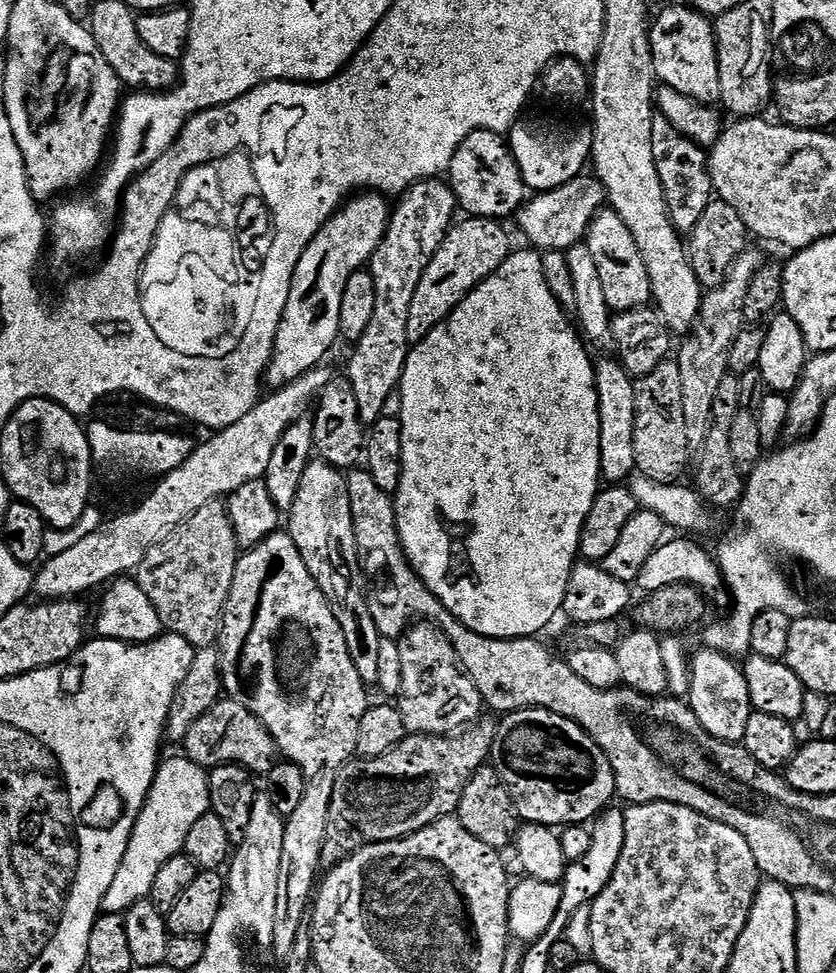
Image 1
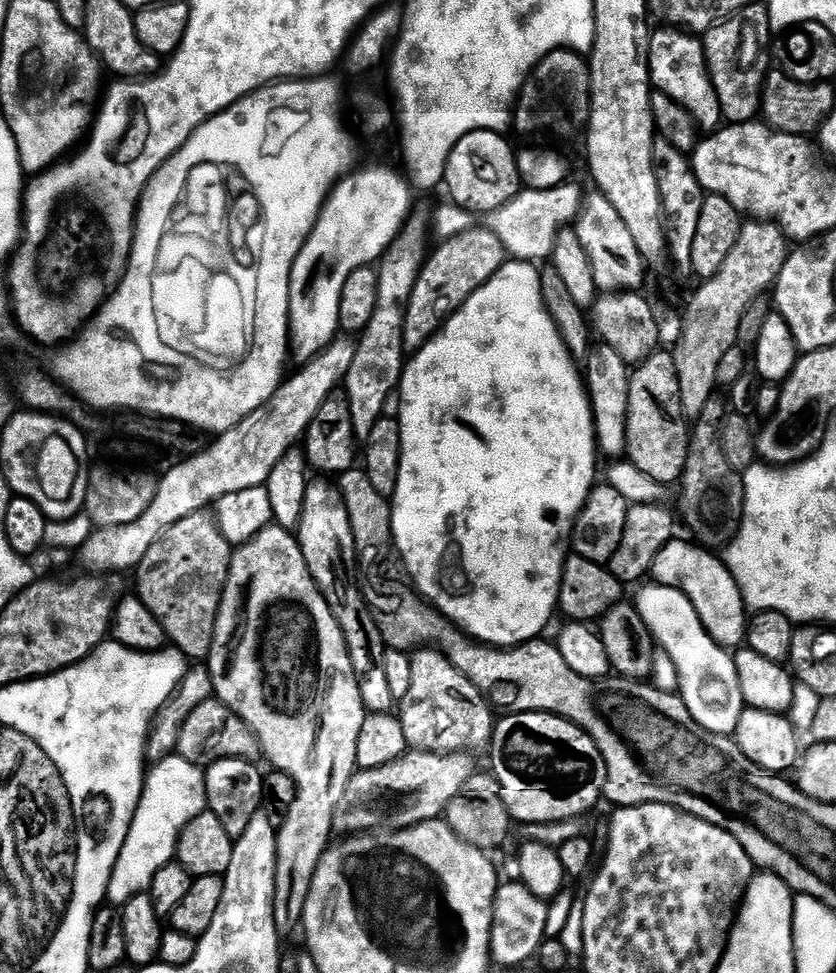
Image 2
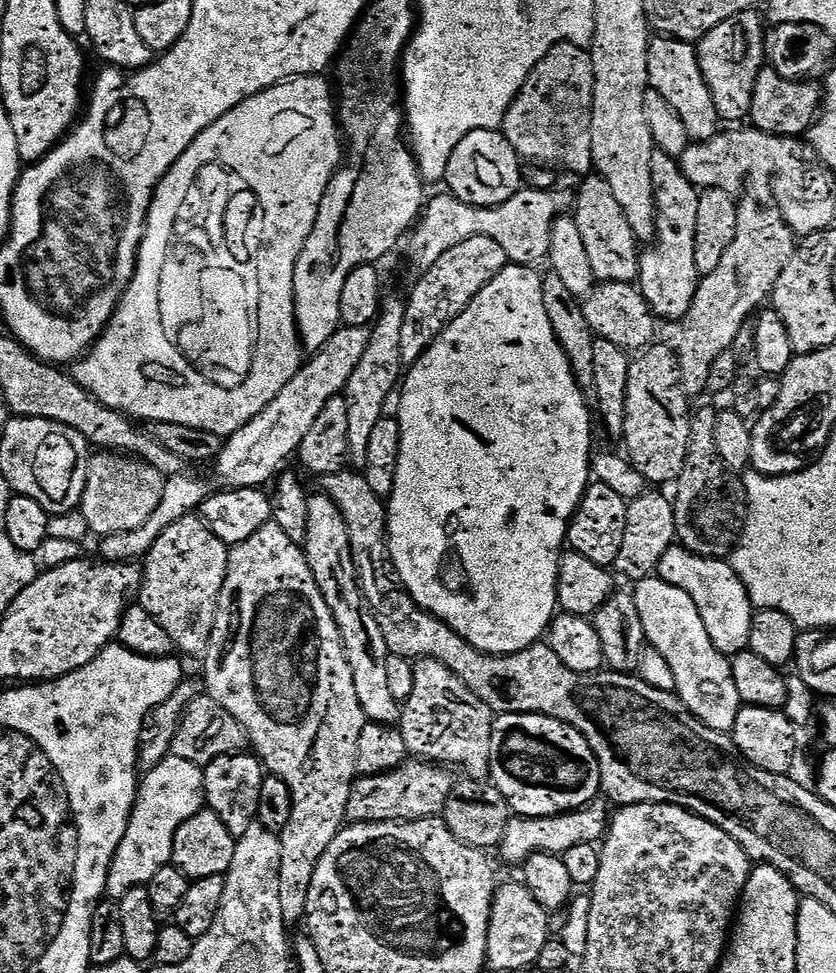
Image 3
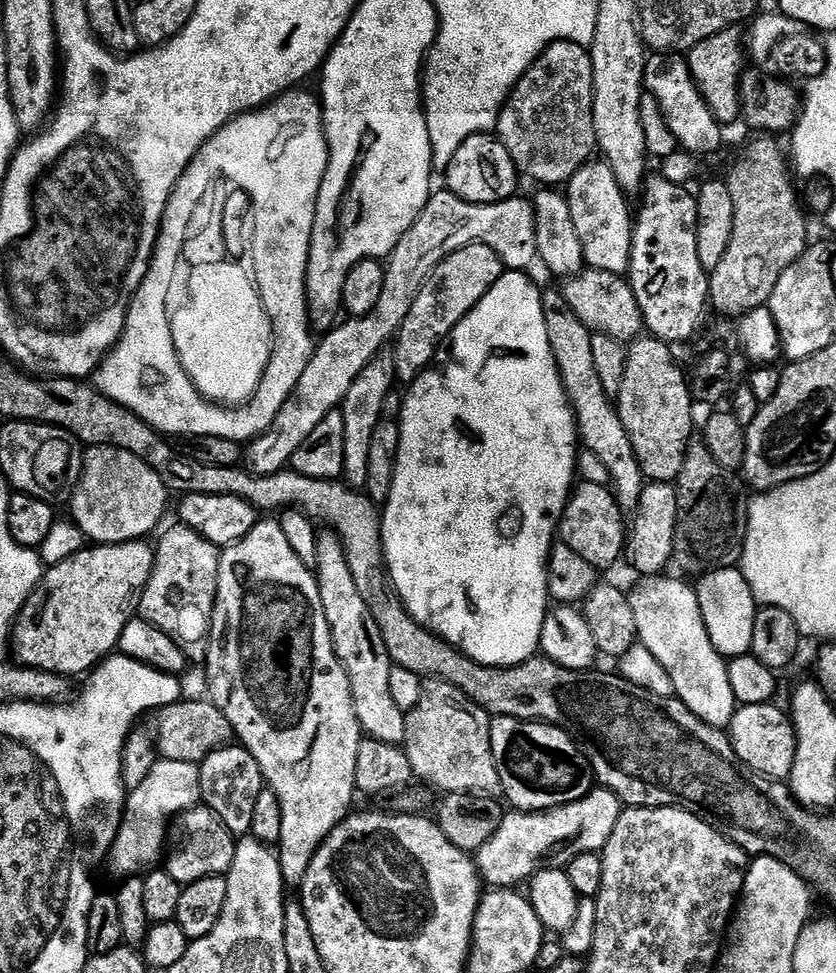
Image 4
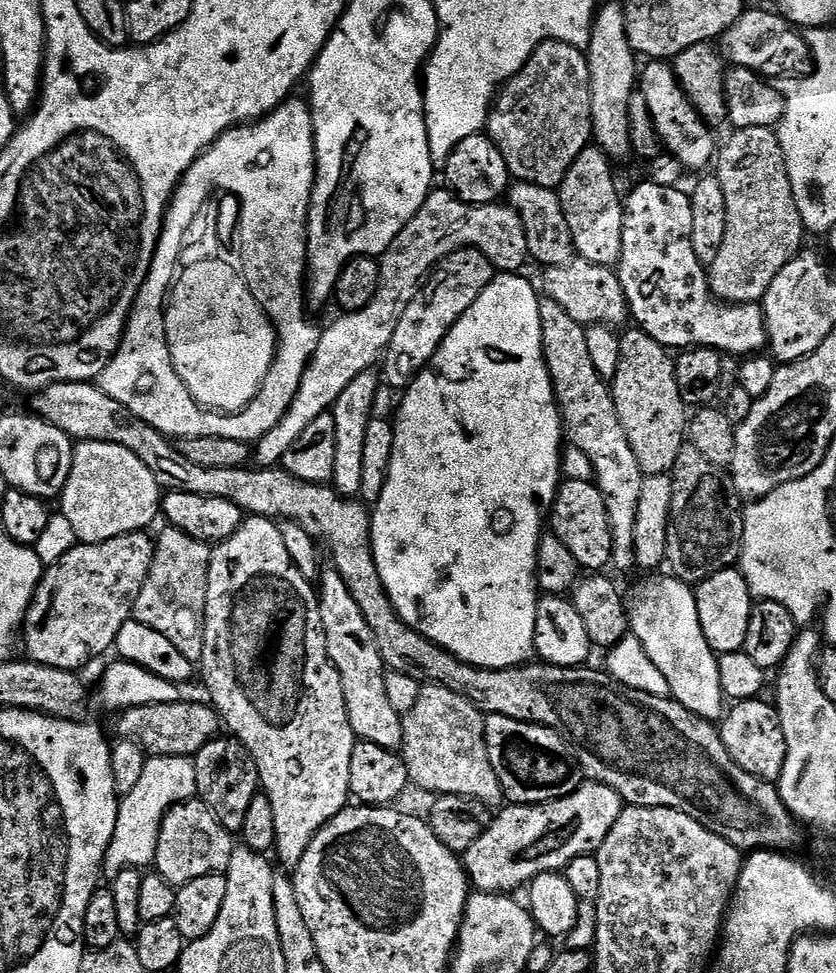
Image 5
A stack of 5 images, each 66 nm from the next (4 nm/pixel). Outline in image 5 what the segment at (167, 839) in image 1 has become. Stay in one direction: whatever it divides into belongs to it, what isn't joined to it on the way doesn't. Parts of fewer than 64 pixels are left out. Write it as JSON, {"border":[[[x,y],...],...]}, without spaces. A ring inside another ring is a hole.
{"border":[[[153,756],[142,770],[138,787],[120,800],[120,813],[110,846],[104,855],[103,871],[115,874],[127,868],[147,869],[156,863],[158,834],[164,816],[175,804],[196,796],[196,766],[187,756]]]}

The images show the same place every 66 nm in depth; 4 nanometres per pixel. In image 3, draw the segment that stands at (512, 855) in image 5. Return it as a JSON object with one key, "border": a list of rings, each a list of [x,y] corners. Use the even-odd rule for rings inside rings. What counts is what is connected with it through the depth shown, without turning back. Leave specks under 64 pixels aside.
{"border":[[[597,798],[584,808],[575,812],[563,812],[560,816],[526,816],[509,819],[504,828],[504,837],[500,842],[498,855],[508,864],[523,865],[535,852],[562,854],[579,844],[596,844],[603,841],[610,823],[609,805]]]}

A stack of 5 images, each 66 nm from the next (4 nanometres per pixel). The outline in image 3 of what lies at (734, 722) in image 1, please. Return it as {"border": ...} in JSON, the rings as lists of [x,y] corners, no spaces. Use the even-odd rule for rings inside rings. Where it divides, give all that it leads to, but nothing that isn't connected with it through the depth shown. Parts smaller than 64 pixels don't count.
{"border":[[[645,578],[635,585],[634,595],[645,641],[666,658],[676,678],[675,691],[689,713],[710,730],[731,733],[742,707],[738,686],[732,677],[727,655],[719,652],[706,632],[699,608],[691,596],[678,586],[668,585],[659,578]]]}

